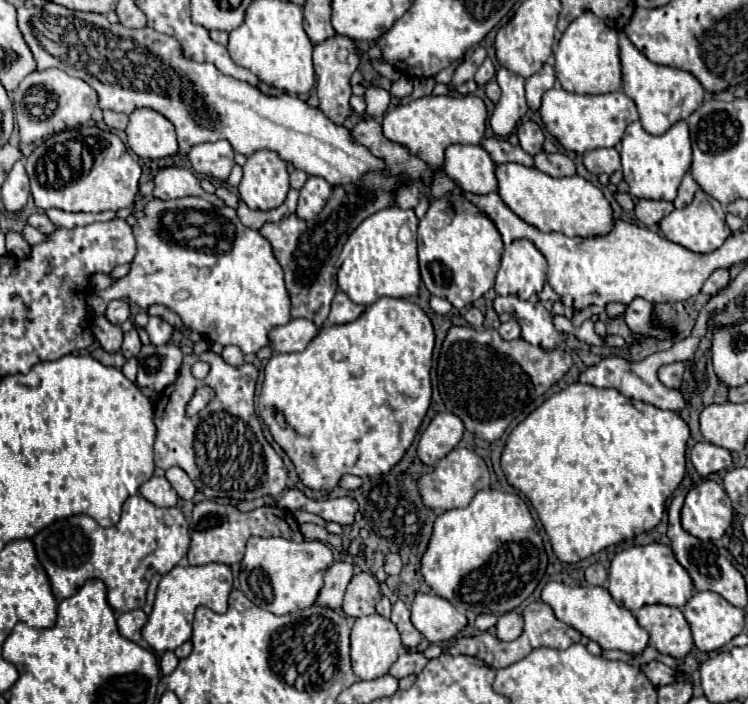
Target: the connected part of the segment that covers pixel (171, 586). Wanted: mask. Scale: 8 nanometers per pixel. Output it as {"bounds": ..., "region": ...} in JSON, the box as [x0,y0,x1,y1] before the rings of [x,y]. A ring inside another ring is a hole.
{"bounds":[141,564,233,652],"region":[[[203,564],[203,566],[175,566],[167,572],[159,586],[153,604],[153,612],[147,618],[147,624],[141,628],[143,640],[157,652],[175,650],[191,638],[191,622],[197,606],[207,606],[215,612],[227,610],[227,596],[233,588],[233,574],[227,564]]]}

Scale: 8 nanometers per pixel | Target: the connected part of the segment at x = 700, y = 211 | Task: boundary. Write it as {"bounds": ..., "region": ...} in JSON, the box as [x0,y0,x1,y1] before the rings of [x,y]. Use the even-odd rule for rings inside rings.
{"bounds":[659,190,731,254],"region":[[[703,190],[695,192],[695,198],[689,206],[685,206],[681,210],[673,210],[669,216],[665,216],[659,222],[659,228],[661,228],[661,232],[665,234],[667,240],[685,246],[691,252],[703,252],[703,254],[717,250],[731,236],[731,230],[725,222],[725,212],[723,212],[721,204],[717,204]]]}

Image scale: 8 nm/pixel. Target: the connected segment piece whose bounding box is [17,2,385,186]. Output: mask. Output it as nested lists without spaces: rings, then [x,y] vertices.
[[[47,2],[41,8],[17,8],[17,22],[23,40],[35,56],[37,70],[53,66],[85,80],[91,88],[97,90],[101,110],[113,110],[123,114],[131,114],[135,108],[157,110],[175,126],[179,134],[179,150],[183,154],[187,154],[189,148],[195,144],[217,140],[227,140],[229,144],[233,144],[235,152],[245,156],[257,150],[273,150],[281,156],[281,160],[291,162],[307,176],[325,178],[329,186],[355,182],[365,172],[385,172],[385,162],[381,158],[373,156],[363,144],[357,144],[345,126],[333,124],[319,108],[311,108],[305,100],[291,94],[267,96],[247,82],[221,74],[213,64],[197,64],[183,56],[181,46],[173,36],[159,34],[149,26],[131,30],[121,24],[109,24],[107,18],[101,14],[75,12],[69,8],[61,8],[53,2]]]

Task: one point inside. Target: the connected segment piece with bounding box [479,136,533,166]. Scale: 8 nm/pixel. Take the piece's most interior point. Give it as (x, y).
(499, 149)

